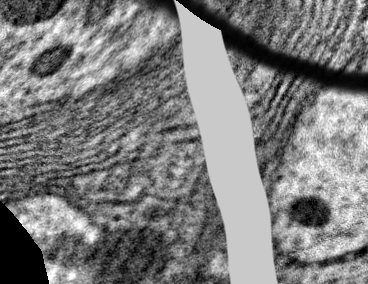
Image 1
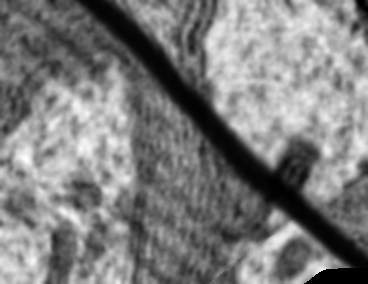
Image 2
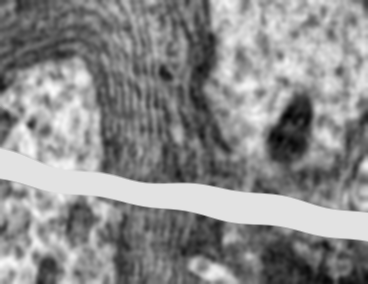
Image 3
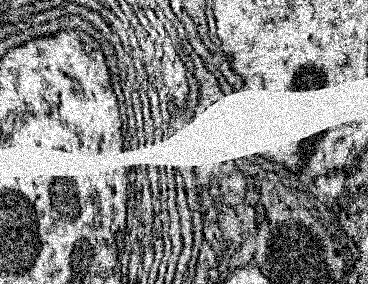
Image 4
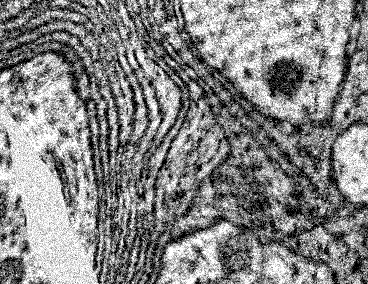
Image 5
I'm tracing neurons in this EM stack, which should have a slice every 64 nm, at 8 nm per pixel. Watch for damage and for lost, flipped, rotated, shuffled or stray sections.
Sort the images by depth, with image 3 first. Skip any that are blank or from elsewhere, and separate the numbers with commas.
3, 2, 4, 1, 5

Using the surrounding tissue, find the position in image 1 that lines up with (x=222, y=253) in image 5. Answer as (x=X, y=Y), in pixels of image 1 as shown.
(x=65, y=242)

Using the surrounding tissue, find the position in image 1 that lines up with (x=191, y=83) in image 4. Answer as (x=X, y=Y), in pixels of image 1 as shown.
(x=265, y=89)

